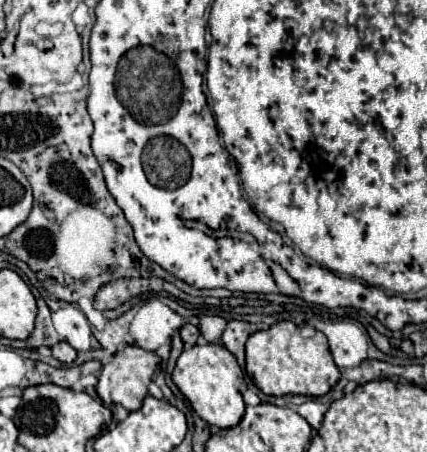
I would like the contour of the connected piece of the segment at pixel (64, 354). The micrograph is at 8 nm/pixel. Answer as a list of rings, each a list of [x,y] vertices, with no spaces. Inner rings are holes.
[[[57,342],[57,346],[53,346],[51,350],[53,350],[53,356],[55,356],[59,362],[67,362],[67,364],[73,362],[75,356],[77,356],[75,348],[69,346],[67,342]]]

